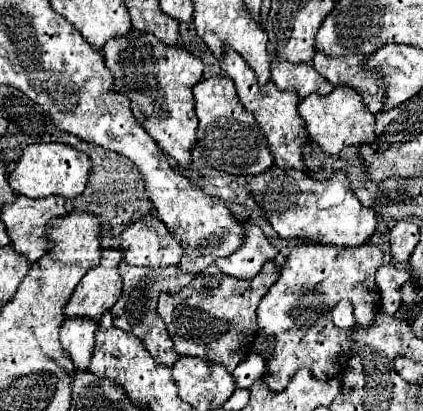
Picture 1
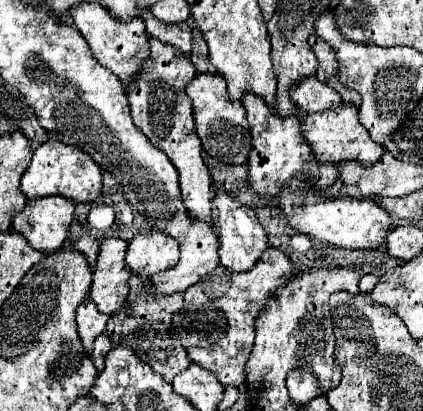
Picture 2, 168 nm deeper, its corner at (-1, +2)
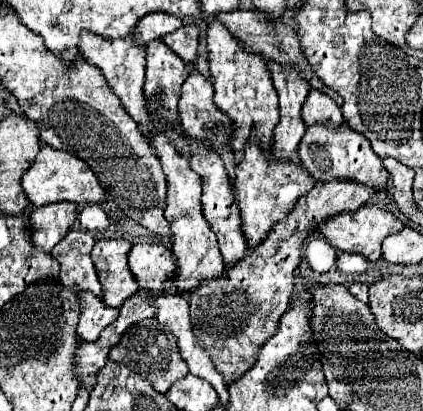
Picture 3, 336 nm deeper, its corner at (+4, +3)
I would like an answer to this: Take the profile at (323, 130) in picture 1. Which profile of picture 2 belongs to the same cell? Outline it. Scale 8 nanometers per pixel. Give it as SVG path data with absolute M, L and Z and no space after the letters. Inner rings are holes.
M344 104L334 110L306 114L302 132L304 132L304 140L308 140L308 146L312 148L314 158L320 164L326 164L326 162L338 164L338 162L346 162L346 160L356 160L364 166L372 166L384 154L384 148L380 144L376 144L370 138L368 130L358 122L358 110L352 104Z

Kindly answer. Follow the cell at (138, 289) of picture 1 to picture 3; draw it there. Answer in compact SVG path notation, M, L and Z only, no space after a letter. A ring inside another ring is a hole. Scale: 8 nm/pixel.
M155 317L143 319L143 323L131 325L121 335L121 341L115 347L111 347L109 359L123 363L123 365L131 367L131 371L143 375L159 393L167 393L169 387L177 379L181 379L183 375L189 373L187 363L183 363L183 357L179 353L179 345L177 345L175 335L171 335L171 331L167 327L163 327Z

